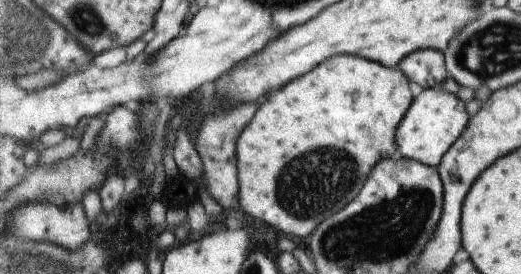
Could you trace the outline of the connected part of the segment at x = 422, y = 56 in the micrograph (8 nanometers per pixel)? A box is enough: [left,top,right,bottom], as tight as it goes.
[398,50,449,89]

